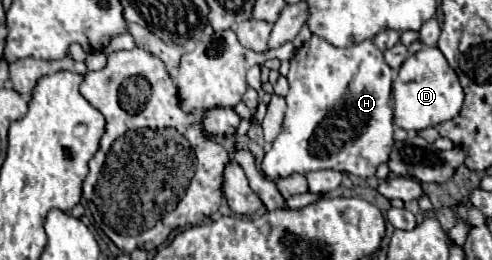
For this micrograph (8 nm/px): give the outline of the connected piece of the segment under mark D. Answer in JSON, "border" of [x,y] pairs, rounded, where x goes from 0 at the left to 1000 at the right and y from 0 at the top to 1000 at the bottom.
{"border":[[[862,177],[825,238],[809,277],[809,308],[797,315],[801,385],[801,477],[825,508],[854,508],[923,454],[943,392],[943,346],[931,315],[927,277],[911,254],[902,208],[882,177]]]}

